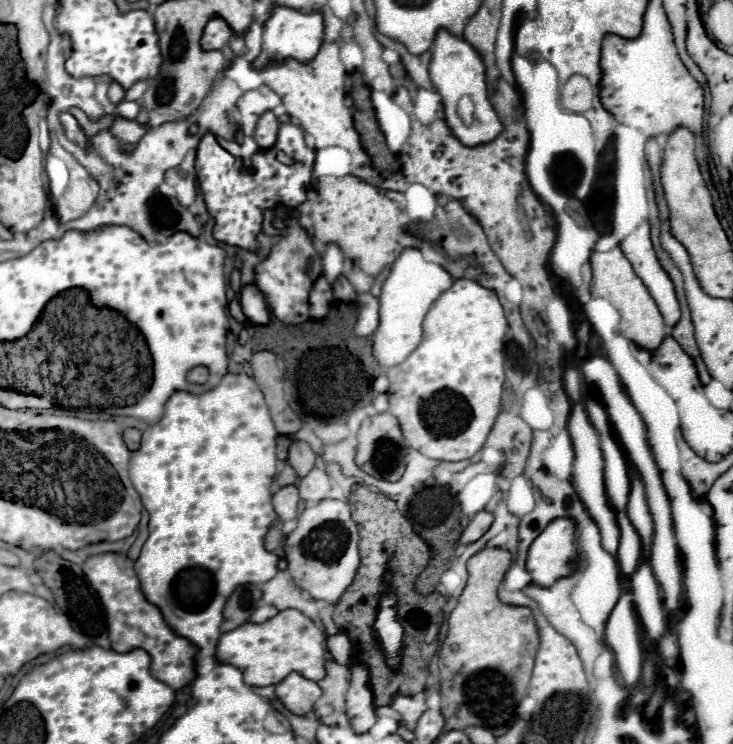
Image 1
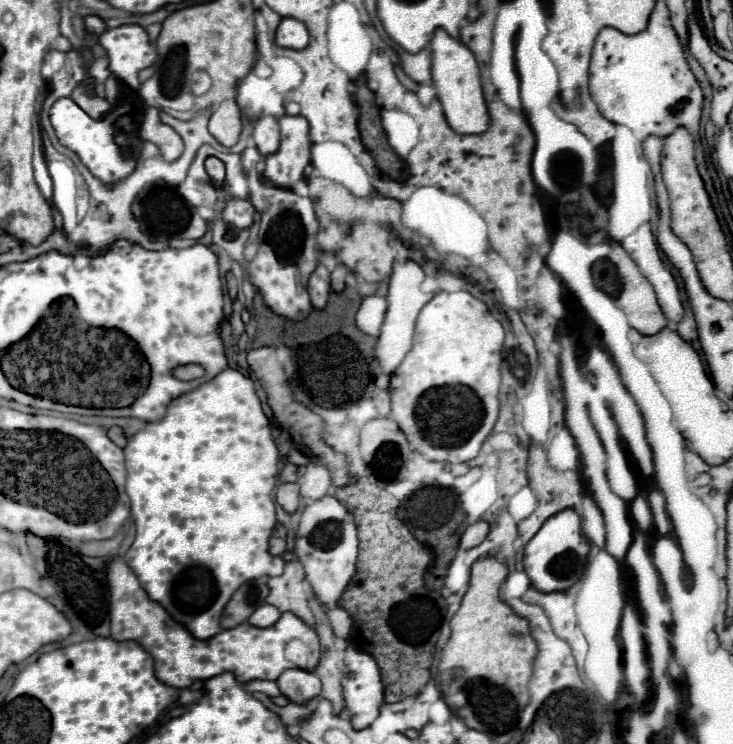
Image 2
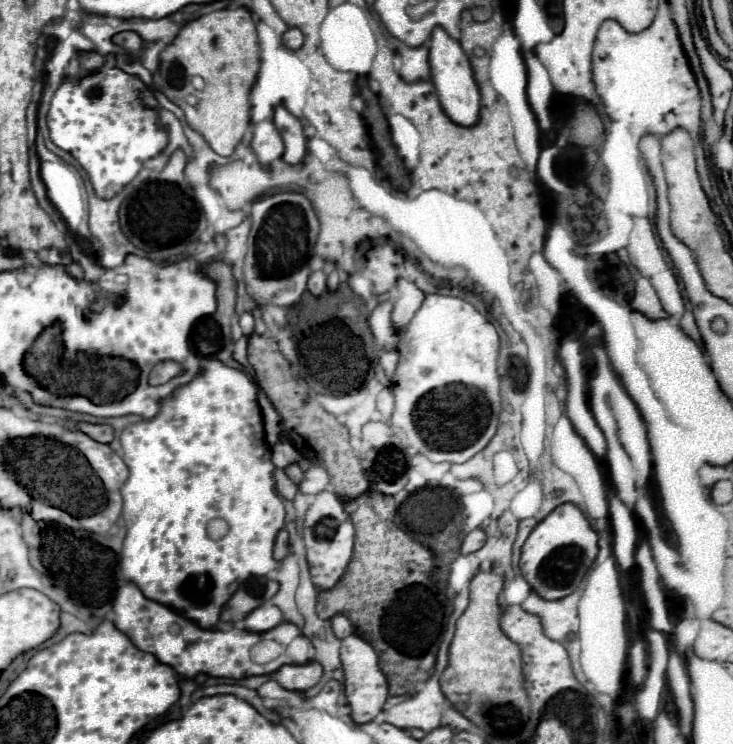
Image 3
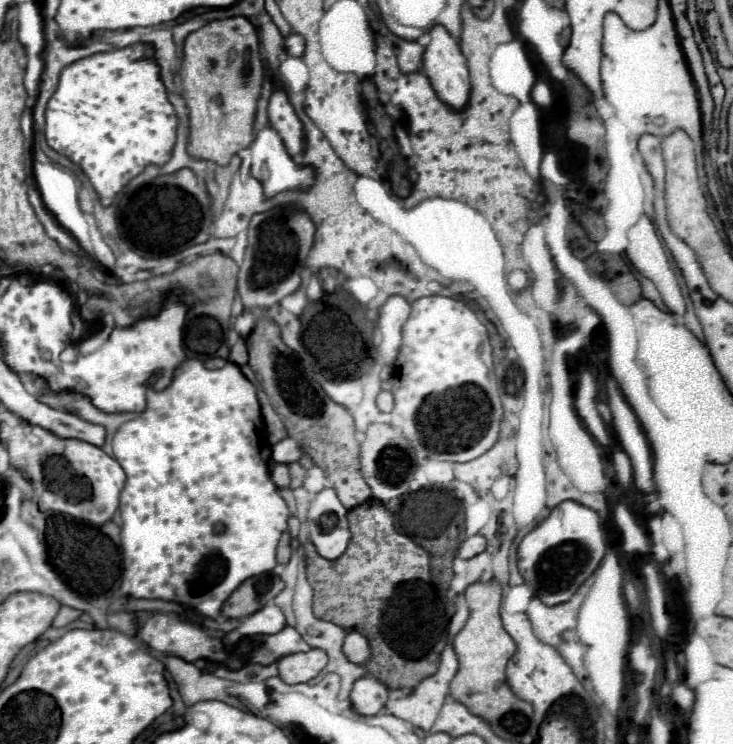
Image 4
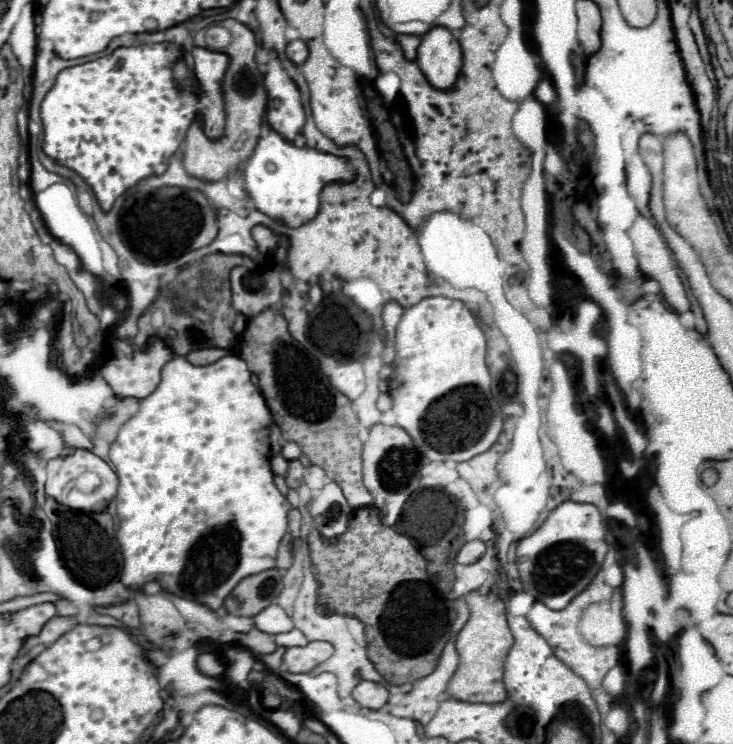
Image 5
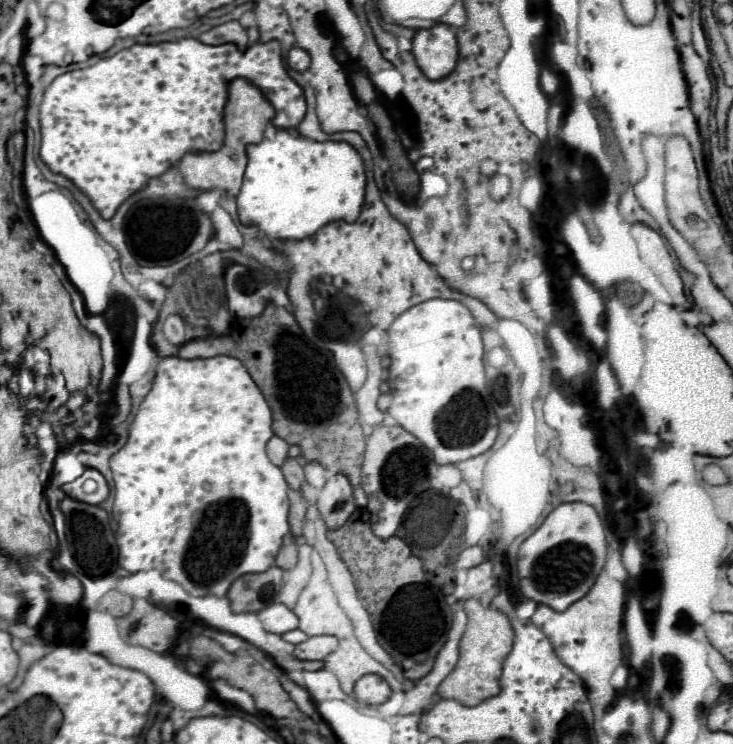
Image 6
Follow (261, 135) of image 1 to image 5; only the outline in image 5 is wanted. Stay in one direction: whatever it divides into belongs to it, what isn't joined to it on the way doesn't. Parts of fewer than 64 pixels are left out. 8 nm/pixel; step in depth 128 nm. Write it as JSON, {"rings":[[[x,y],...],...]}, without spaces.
{"rings":[[[274,130],[258,140],[244,170],[246,192],[254,208],[272,220],[280,220],[288,228],[300,228],[302,224],[316,218],[320,210],[320,192],[326,184],[352,182],[354,176],[356,174],[350,170],[348,158],[326,154],[308,146],[298,148]]]}

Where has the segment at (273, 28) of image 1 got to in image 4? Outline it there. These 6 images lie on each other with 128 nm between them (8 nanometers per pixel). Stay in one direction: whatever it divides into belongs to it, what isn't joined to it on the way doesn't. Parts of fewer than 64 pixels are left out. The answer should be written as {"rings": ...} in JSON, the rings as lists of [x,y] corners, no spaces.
{"rings":[[[290,34],[284,40],[284,48],[290,56],[302,56],[304,54],[304,38],[300,34]]]}

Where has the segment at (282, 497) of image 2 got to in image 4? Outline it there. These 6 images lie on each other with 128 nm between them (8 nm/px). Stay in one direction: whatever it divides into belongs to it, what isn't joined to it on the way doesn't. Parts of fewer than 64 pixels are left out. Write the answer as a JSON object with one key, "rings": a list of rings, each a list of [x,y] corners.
{"rings":[[[274,464],[272,468],[272,480],[278,488],[288,488],[290,484],[290,474],[288,474],[288,466],[286,464]]]}

